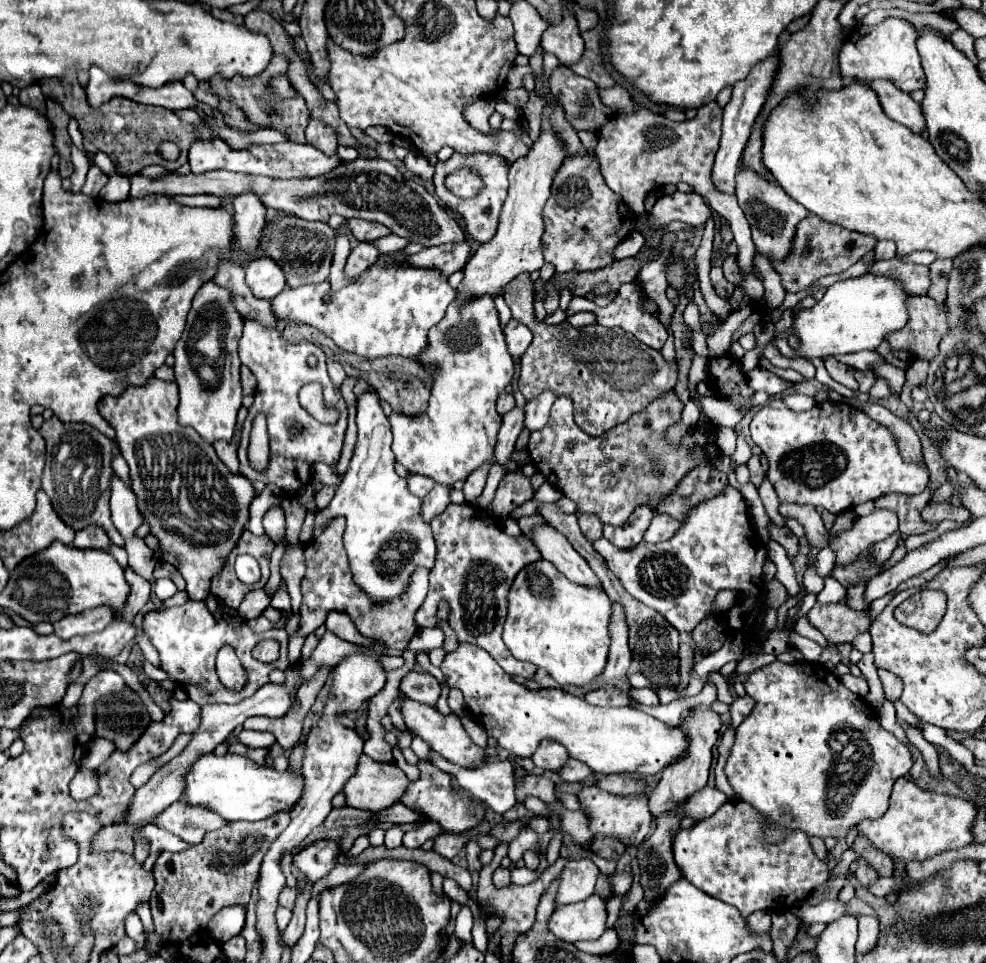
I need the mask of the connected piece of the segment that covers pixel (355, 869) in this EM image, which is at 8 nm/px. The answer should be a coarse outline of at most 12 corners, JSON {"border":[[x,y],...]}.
{"border":[[336,864],[334,872],[312,886],[312,898],[322,890],[354,880],[366,866]]}

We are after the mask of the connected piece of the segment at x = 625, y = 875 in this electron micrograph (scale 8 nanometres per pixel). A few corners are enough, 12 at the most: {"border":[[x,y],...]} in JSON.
{"border":[[630,872],[610,874],[614,896],[624,896],[632,886]]}

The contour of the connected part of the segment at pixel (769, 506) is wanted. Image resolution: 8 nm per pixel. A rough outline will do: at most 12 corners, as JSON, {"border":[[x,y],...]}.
{"border":[[759,457],[764,471],[763,482],[758,488],[760,499],[770,520],[785,526],[778,512],[774,486],[767,477],[768,462]]}

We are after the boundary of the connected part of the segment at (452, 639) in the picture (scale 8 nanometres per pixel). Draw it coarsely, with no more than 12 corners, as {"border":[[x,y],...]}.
{"border":[[440,622],[440,628],[446,634],[444,650],[454,652],[458,648],[456,634],[446,622]]}

